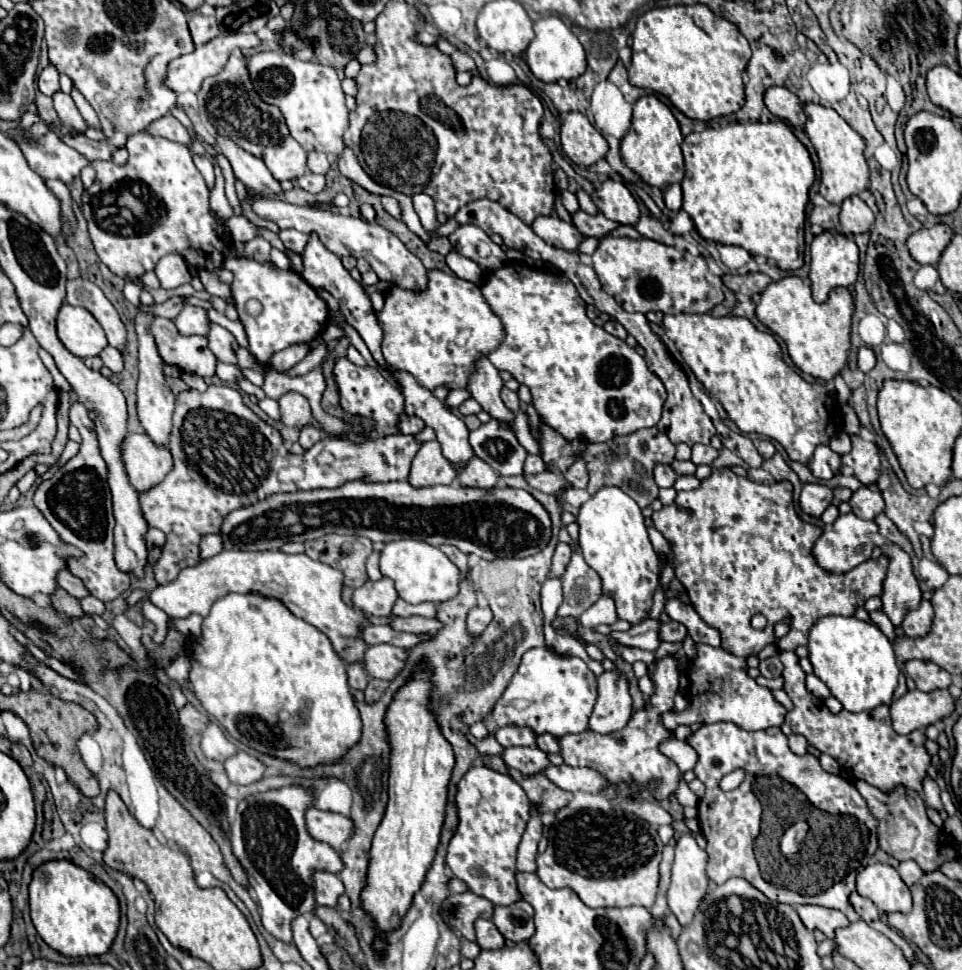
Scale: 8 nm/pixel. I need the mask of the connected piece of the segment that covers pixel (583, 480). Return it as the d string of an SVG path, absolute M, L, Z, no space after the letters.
M578 459L568 471L566 471L566 479L572 487L580 487L584 489L586 483L588 483L588 471L586 471L586 465L584 465L584 459Z

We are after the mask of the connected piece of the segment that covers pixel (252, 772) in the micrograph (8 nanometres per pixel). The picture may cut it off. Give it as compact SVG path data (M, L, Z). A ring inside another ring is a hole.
M238 751L236 755L232 755L224 763L224 767L226 767L228 779L238 785L250 785L250 783L262 779L262 775L266 773L266 765L246 751Z

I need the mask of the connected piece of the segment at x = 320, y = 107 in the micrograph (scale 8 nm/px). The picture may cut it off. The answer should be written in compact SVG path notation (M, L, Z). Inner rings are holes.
M260 51L250 57L246 57L248 73L250 73L250 83L260 95L262 101L276 105L284 121L288 125L290 135L306 149L306 151L320 151L326 155L340 155L344 149L342 135L348 129L348 107L344 105L344 93L340 87L340 79L332 67L324 67L320 63L304 63L294 59L292 55L286 55L282 51Z

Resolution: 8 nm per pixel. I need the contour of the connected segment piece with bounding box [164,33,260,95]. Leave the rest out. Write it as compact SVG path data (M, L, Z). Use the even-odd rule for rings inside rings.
M236 33L236 35L226 35L226 37L214 37L212 41L208 41L206 45L200 45L196 47L192 53L186 53L184 57L176 57L168 63L168 69L166 69L166 77L164 77L164 85L168 85L168 89L172 89L176 95L180 93L186 93L186 91L192 91L196 93L200 89L200 83L210 77L210 75L216 75L228 55L234 51L234 49L248 49L248 47L256 47L260 43L258 35L250 33L250 35L244 35L244 33Z

